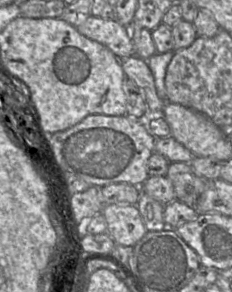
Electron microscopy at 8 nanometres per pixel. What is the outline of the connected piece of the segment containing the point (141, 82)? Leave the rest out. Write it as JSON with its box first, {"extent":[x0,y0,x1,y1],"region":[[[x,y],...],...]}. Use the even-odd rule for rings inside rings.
{"extent":[120,56,166,113],"region":[[[130,56],[120,60],[126,77],[131,78],[144,92],[146,103],[151,111],[153,113],[163,113],[166,101],[162,100],[157,94],[154,76],[147,60],[138,56]]]}

